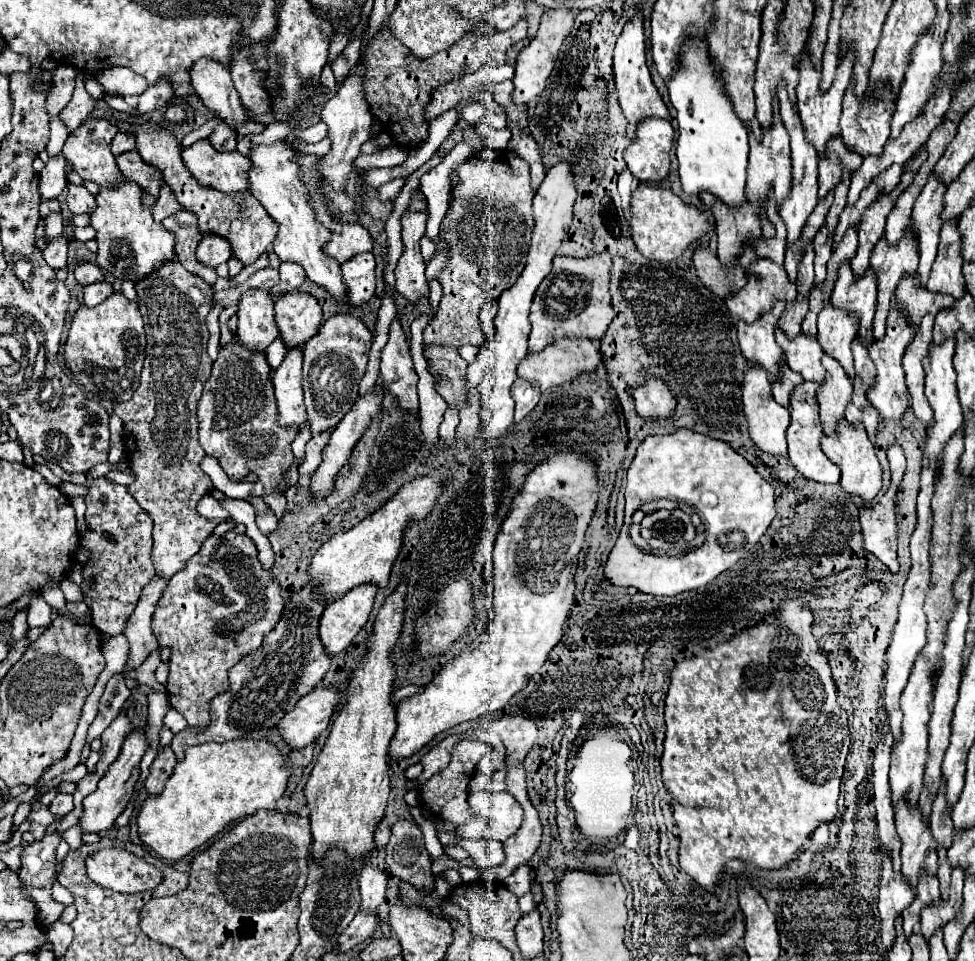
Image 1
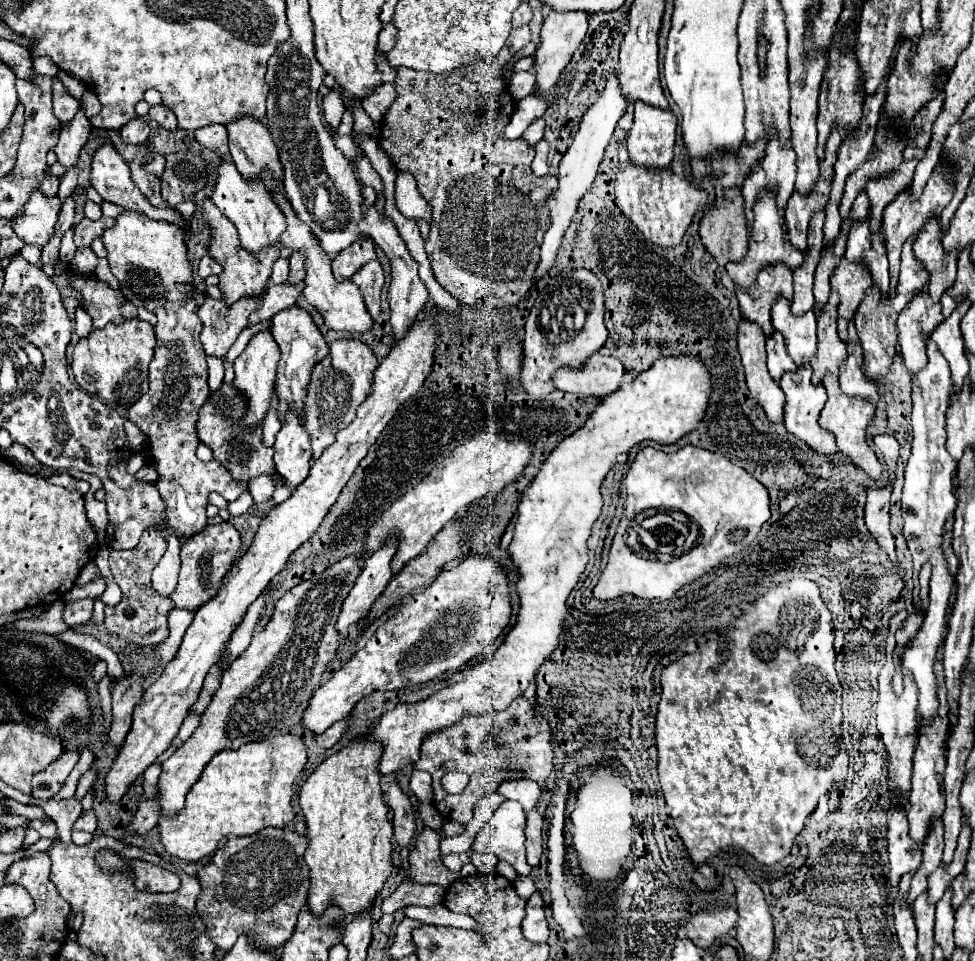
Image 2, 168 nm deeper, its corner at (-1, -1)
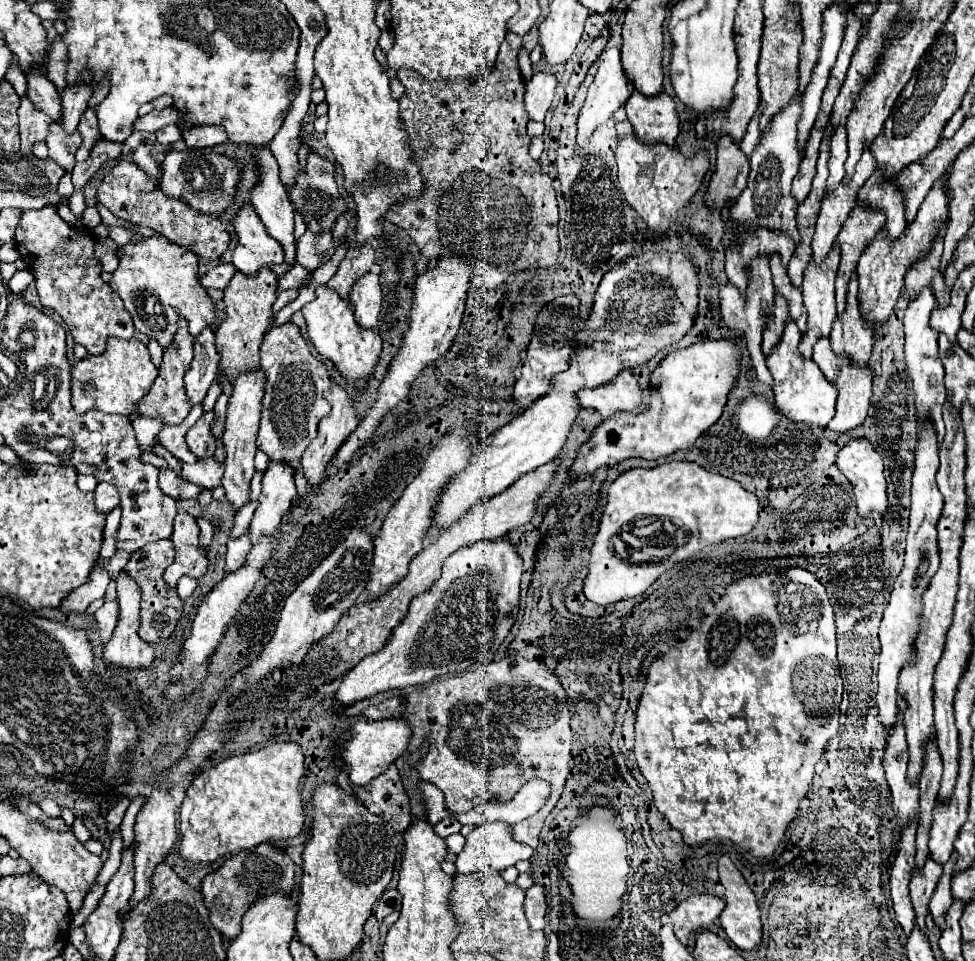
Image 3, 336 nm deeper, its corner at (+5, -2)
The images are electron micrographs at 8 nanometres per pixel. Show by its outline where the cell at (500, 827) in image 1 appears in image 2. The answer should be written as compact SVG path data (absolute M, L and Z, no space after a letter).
M505 800L493 814L493 818L479 832L473 848L477 852L493 854L499 860L507 860L515 872L525 878L531 876L531 866L525 860L525 812L515 800Z

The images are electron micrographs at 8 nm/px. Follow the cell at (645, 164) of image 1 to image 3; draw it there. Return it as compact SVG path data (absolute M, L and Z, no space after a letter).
M633 89L625 103L627 117L633 123L635 135L643 143L667 143L673 145L679 133L679 115L675 101L661 91L657 97L647 97Z

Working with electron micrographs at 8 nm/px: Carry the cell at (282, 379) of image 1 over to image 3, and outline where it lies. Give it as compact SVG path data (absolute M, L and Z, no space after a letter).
M271 461L265 477L263 489L259 495L259 505L255 509L249 539L255 545L261 537L269 537L277 531L283 515L291 509L291 503L297 495L293 483L293 467L285 465L283 461Z

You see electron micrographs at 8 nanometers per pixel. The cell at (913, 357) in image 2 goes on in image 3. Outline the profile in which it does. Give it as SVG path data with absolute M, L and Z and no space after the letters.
M945 227L937 231L937 237L933 239L931 251L923 257L923 261L915 261L915 265L909 267L909 273L905 275L905 287L911 297L915 297L923 287L931 285L935 289L937 303L945 307L949 303L951 289L945 285L945 275L941 273L941 237L945 237Z

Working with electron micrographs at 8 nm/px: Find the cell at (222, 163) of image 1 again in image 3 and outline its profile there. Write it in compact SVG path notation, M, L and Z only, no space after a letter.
M251 205L239 211L239 215L235 217L235 229L239 235L239 243L233 251L233 265L241 273L255 277L261 267L273 267L281 263L281 245L267 233L265 225L261 225L261 219Z

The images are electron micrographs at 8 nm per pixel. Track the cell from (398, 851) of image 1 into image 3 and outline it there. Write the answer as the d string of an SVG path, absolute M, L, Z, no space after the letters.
M395 763L387 767L385 773L375 777L369 785L367 791L371 793L373 801L381 809L381 817L391 823L395 831L405 831L411 821L411 807L409 807L409 797L403 789L399 771Z

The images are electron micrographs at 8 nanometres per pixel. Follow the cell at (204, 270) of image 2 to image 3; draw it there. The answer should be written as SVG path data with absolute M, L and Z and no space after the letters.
M217 265L213 267L205 277L201 277L201 285L203 287L213 287L213 289L225 289L229 285L229 281L233 279L233 275L237 273L235 265Z

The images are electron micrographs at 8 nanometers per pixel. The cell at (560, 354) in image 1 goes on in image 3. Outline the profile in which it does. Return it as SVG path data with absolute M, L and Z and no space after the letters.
M629 371L619 373L615 383L597 389L581 389L577 397L585 409L597 409L603 417L611 417L617 411L639 411L645 407L643 391Z

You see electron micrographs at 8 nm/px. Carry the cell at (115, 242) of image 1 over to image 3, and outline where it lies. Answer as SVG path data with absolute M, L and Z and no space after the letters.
M149 237L121 247L123 257L113 273L111 287L123 299L131 313L135 329L147 339L155 339L163 349L173 345L177 321L185 319L189 333L197 337L203 329L215 329L217 309L205 287L199 285L199 261L189 249L169 241L167 237Z

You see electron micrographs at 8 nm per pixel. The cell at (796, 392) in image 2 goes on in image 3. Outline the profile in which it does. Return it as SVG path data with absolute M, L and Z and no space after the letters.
M787 319L785 331L781 335L781 341L773 347L773 351L767 357L767 367L773 375L773 393L775 393L775 405L793 421L803 421L819 427L827 427L835 413L835 401L837 401L837 387L833 381L825 379L821 375L821 369L817 369L817 363L813 359L805 359L799 351L801 331L793 321Z

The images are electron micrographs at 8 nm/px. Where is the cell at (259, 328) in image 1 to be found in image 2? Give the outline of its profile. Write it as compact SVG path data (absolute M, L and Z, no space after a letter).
M267 328L267 330L253 334L247 348L233 362L233 368L235 368L235 380L233 382L249 400L249 412L247 412L247 418L245 418L247 426L255 426L257 422L263 420L265 412L269 410L271 390L275 386L275 368L277 368L277 360L279 360L279 346L275 344L275 338L269 332L271 330Z

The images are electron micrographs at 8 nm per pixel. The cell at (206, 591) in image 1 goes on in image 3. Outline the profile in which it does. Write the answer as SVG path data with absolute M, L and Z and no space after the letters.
M179 511L175 517L171 541L175 543L177 557L175 557L173 565L163 575L165 583L169 587L173 587L173 585L177 585L177 579L181 575L199 579L207 571L209 563L207 563L205 551L199 549L199 527L195 523L195 517Z

